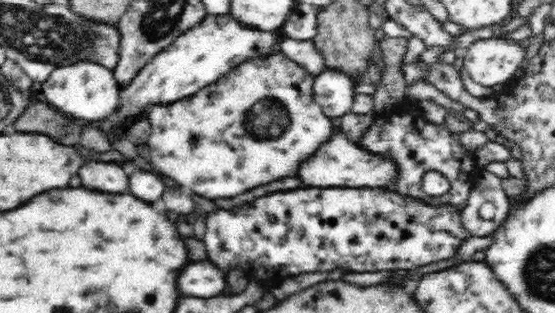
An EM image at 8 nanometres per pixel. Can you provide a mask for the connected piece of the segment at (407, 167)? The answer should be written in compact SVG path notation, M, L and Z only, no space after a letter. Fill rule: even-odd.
M418 105L393 108L373 113L373 116L373 121L362 131L355 144L369 154L394 163L396 176L387 189L431 207L452 207L455 211L463 211L483 169L477 163L477 155L469 151L469 147L461 145L460 133L449 131L445 122L429 122ZM429 170L441 171L449 180L450 188L445 195L429 197L422 192L421 178Z

